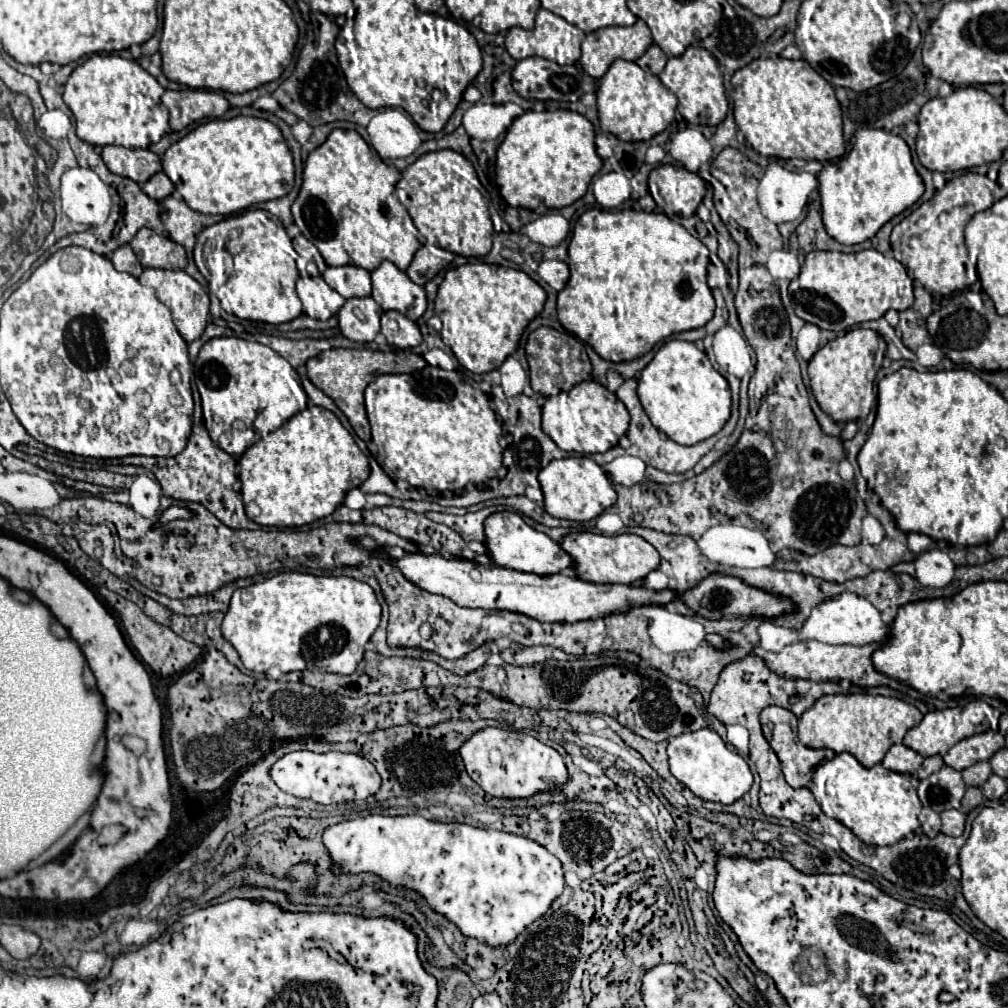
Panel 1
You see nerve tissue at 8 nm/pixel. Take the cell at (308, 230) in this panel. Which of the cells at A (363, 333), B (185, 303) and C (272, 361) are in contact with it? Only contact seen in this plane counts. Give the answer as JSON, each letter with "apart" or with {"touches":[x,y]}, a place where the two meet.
{"A":"apart","B":"apart","C":"apart"}

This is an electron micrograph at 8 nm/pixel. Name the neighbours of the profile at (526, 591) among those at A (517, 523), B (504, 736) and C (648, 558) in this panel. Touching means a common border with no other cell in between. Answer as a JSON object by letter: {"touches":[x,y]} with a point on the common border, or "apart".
{"A":{"touches":[528,571]},"B":"apart","C":{"touches":[599,583]}}

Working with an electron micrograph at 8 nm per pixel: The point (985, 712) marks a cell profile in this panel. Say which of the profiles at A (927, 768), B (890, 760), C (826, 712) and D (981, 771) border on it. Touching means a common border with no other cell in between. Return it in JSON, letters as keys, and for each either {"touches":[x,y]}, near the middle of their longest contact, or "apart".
{"A":{"touches":[933,755]},"B":{"touches":[913,750]},"C":{"touches":[911,727]},"D":"apart"}

